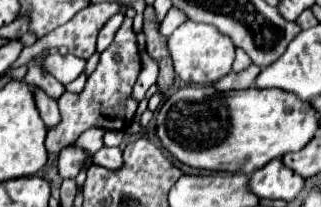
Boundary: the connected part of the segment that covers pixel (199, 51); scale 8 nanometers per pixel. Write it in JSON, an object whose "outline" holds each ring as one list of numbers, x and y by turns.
{"outline":[[187,22,181,24,171,36,169,36,169,52,173,56,175,72,183,82,191,84,213,84,225,74,231,72,231,64,235,60,235,44,229,36,221,34,215,26,209,24,195,24]]}

